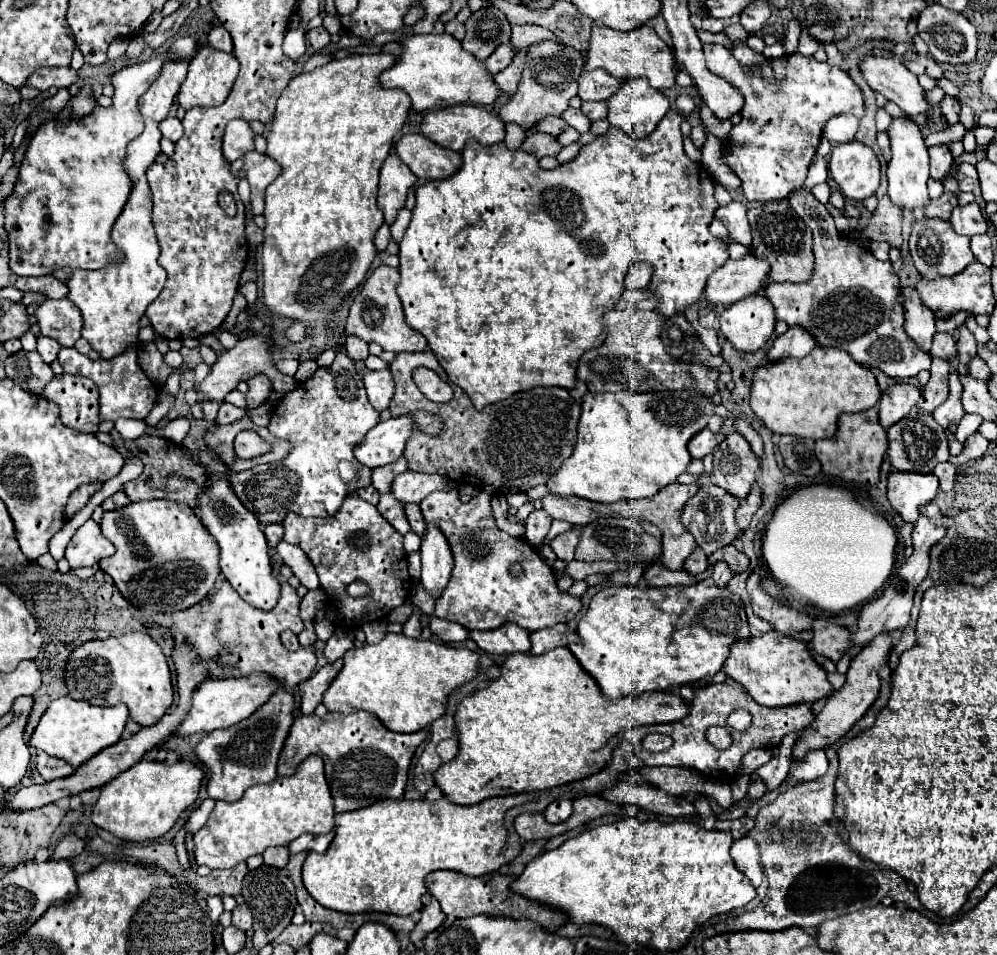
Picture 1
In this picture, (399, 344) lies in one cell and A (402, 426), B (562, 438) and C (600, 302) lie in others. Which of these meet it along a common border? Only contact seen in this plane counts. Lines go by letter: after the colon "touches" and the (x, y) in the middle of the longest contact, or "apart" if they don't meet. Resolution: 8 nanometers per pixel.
A: apart
B: touches (412, 352)
C: touches (405, 315)

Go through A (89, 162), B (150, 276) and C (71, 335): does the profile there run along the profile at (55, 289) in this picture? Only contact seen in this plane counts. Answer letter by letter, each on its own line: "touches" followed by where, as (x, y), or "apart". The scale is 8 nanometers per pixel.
A: touches (35, 276)
B: touches (68, 290)
C: touches (55, 298)

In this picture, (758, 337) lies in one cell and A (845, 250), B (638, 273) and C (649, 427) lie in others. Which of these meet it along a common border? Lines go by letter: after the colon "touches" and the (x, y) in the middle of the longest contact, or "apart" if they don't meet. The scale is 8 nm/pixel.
A: touches (771, 304)
B: apart
C: apart

